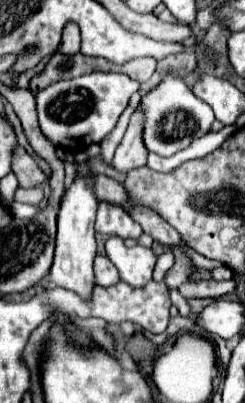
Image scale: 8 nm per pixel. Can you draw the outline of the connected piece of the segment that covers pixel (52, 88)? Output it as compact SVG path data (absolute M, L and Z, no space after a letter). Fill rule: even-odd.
M89 73L69 81L57 81L35 93L39 129L53 147L61 147L69 153L85 151L87 145L99 143L115 129L117 119L137 89L139 83L123 73Z

